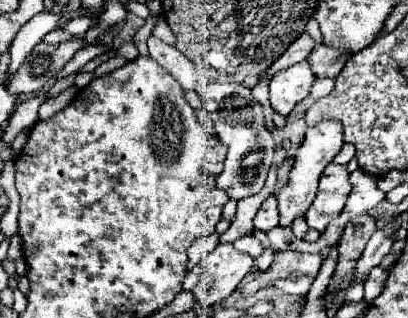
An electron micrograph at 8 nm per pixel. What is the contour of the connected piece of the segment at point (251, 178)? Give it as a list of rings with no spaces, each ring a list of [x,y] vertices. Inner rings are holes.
[[[199,82],[195,90],[203,106],[219,106],[219,110],[213,112],[213,124],[217,138],[229,148],[225,170],[217,176],[217,186],[237,202],[257,194],[265,186],[265,178],[273,162],[273,138],[265,128],[261,104],[253,102],[251,88],[243,84],[211,84],[209,92],[203,92],[203,82]]]

